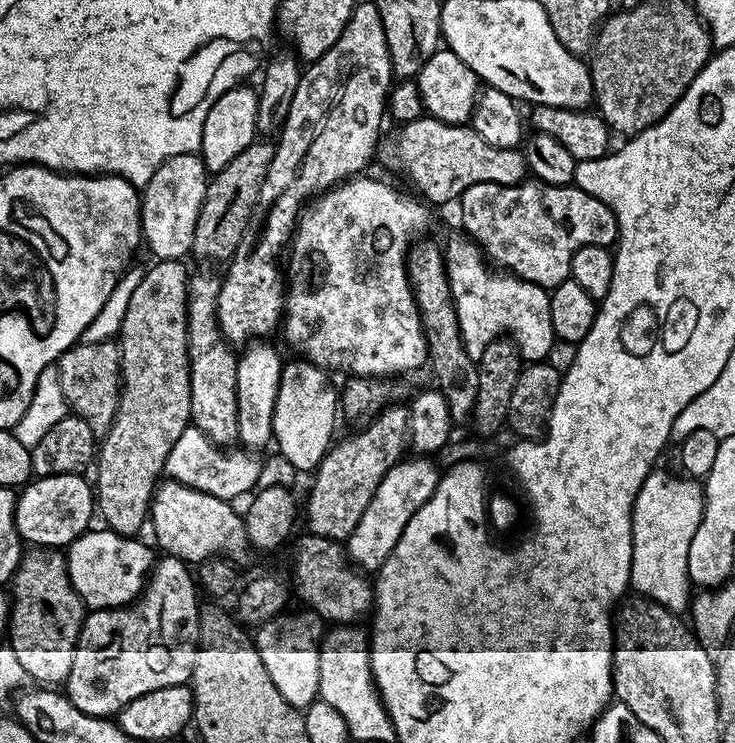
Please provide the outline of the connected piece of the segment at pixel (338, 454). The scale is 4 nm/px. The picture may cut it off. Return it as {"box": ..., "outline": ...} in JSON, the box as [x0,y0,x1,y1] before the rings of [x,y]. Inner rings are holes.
{"box":[307,406,408,541],"outline":[[[404,406],[392,407],[377,412],[357,436],[337,439],[315,468],[312,489],[308,492],[307,531],[311,535],[347,541],[354,526],[358,526],[358,518],[362,518],[366,506],[370,506],[370,498],[378,490],[382,478],[400,463],[408,444],[408,410]]]}

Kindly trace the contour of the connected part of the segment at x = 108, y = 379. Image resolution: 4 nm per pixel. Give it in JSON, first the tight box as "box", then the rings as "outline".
{"box":[58,339,120,438],"outline":[[[115,339],[86,344],[77,343],[63,352],[58,361],[60,385],[69,409],[81,416],[94,430],[98,438],[102,438],[110,430],[114,422],[114,414],[120,401],[120,345]]]}

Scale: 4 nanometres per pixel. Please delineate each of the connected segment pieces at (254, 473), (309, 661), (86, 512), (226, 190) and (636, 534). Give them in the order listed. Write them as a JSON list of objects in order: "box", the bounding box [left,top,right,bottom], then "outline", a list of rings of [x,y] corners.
[{"box":[164,426,261,502],"outline":[[[190,426],[182,430],[182,438],[174,442],[174,450],[170,450],[170,458],[166,458],[164,472],[171,479],[194,490],[205,492],[214,498],[236,502],[239,496],[247,497],[261,483],[260,464],[252,457],[255,455],[251,451],[232,451],[236,450],[225,450],[221,445],[210,442],[210,438],[202,434],[202,430]]]},{"box":[254,610,322,710],"outline":[[[303,610],[297,616],[281,614],[259,625],[254,632],[254,643],[260,651],[262,666],[274,682],[278,694],[290,706],[304,710],[317,699],[319,690],[318,660],[322,639],[321,621],[311,611]]]},{"box":[16,472,94,550],"outline":[[[71,472],[57,476],[42,476],[33,479],[19,489],[16,498],[16,529],[25,545],[35,546],[40,550],[64,550],[74,543],[83,532],[89,531],[88,524],[94,520],[94,488],[84,481],[83,475]]]},{"box":[191,139,276,260],"outline":[[[257,139],[242,154],[238,154],[222,170],[218,170],[209,179],[206,198],[194,226],[194,242],[191,255],[200,260],[231,260],[238,246],[244,241],[248,225],[252,222],[252,211],[256,208],[262,182],[266,182],[266,170],[274,158],[276,144],[267,139]]]},{"box":[631,470,704,614],"outline":[[[653,470],[642,482],[642,490],[638,490],[638,498],[632,511],[632,583],[631,587],[639,595],[669,608],[677,614],[689,607],[690,583],[687,574],[687,555],[691,539],[702,522],[704,512],[704,489],[695,479],[683,475],[671,476],[668,472]]]}]

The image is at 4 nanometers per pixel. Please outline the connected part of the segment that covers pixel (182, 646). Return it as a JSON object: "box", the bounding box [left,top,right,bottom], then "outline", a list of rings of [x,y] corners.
{"box":[66,555,200,718],"outline":[[[161,555],[144,591],[131,604],[89,611],[80,625],[74,663],[66,681],[68,701],[91,716],[112,718],[134,698],[150,694],[150,690],[188,684],[194,670],[200,617],[196,594],[198,585],[189,565],[173,556]]]}

